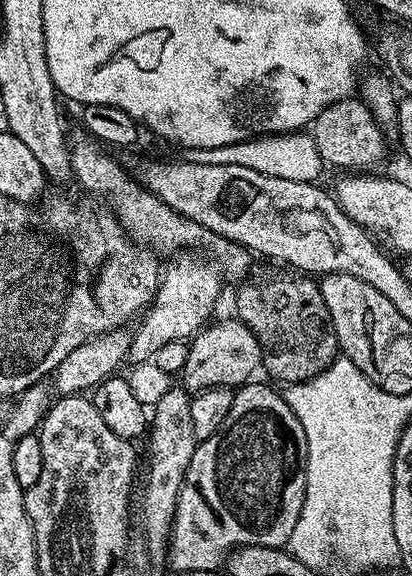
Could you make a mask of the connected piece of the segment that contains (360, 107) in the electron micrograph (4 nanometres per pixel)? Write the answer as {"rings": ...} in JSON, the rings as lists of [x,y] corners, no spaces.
{"rings":[[[358,97],[341,99],[332,105],[328,105],[312,121],[312,138],[323,164],[330,166],[331,163],[334,167],[354,167],[350,169],[357,169],[362,173],[377,168],[374,166],[382,159],[382,135],[378,130],[380,130],[379,124],[374,116],[366,110],[366,104]]]}

